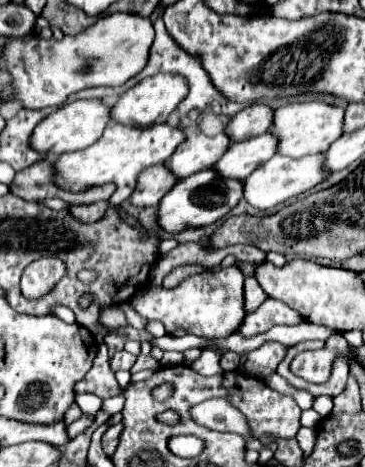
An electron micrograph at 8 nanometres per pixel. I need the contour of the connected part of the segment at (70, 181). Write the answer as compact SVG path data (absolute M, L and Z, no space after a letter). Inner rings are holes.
M109 124L105 128L103 136L95 144L91 144L85 150L61 154L55 160L53 182L61 190L67 190L67 192L85 192L93 186L113 182L113 184L117 184L117 202L111 200L111 204L121 204L133 192L137 172L141 172L145 166L163 164L183 140L185 140L183 130L173 128L169 124L157 124L157 126L149 126L149 128ZM61 166L65 166L65 170L61 170Z

